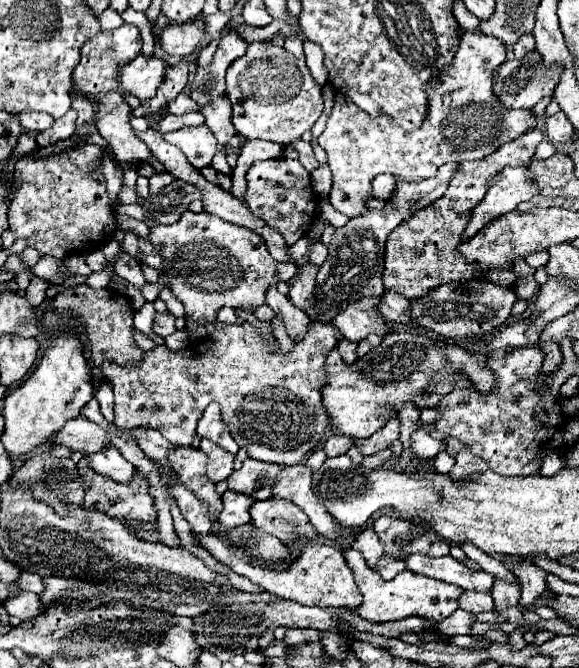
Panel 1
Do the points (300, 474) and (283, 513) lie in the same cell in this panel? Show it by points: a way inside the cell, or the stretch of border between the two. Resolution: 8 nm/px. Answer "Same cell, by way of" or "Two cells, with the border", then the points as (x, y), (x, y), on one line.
Two cells, with the border (272, 497), (287, 500), (287, 503), (301, 508), (305, 512), (307, 519), (309, 519), (311, 527), (314, 527), (320, 538)

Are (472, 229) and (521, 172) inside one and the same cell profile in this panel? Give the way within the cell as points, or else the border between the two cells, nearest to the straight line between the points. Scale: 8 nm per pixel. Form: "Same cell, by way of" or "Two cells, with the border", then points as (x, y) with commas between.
Same cell, by way of (480, 211), (492, 209)

